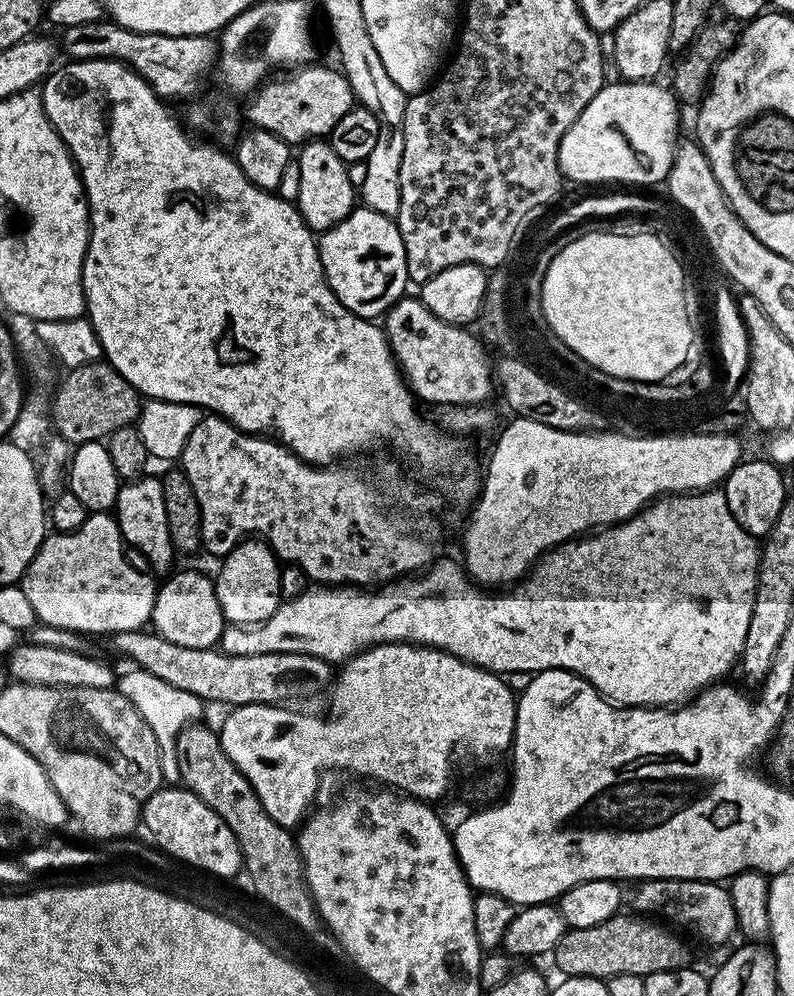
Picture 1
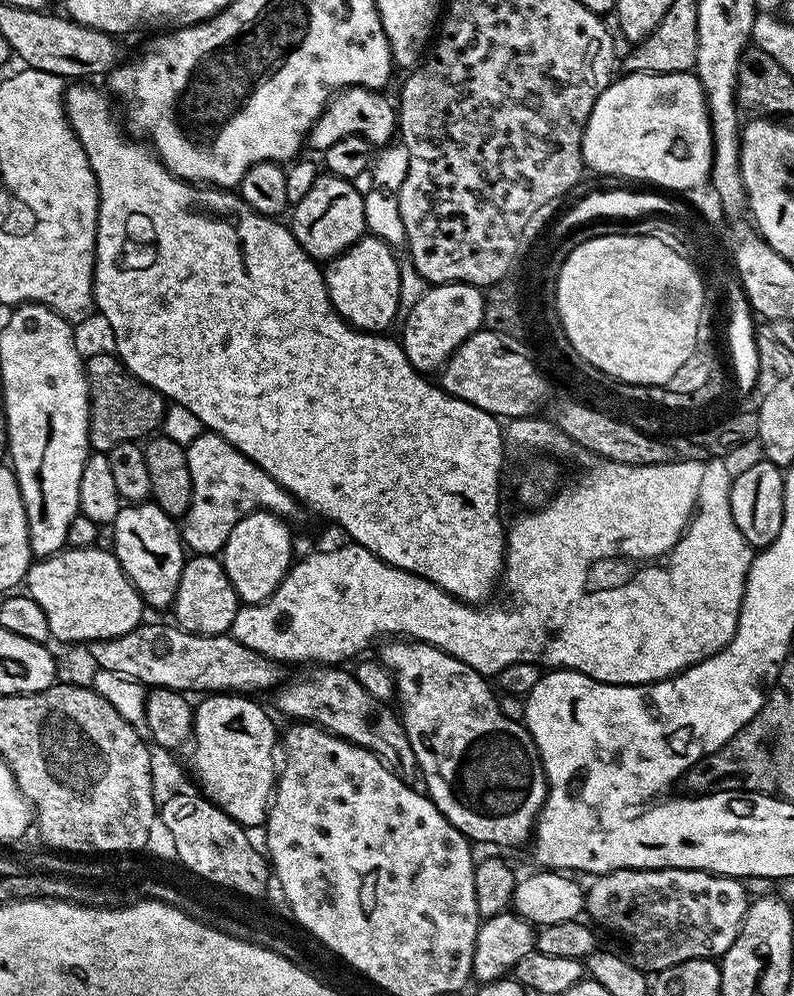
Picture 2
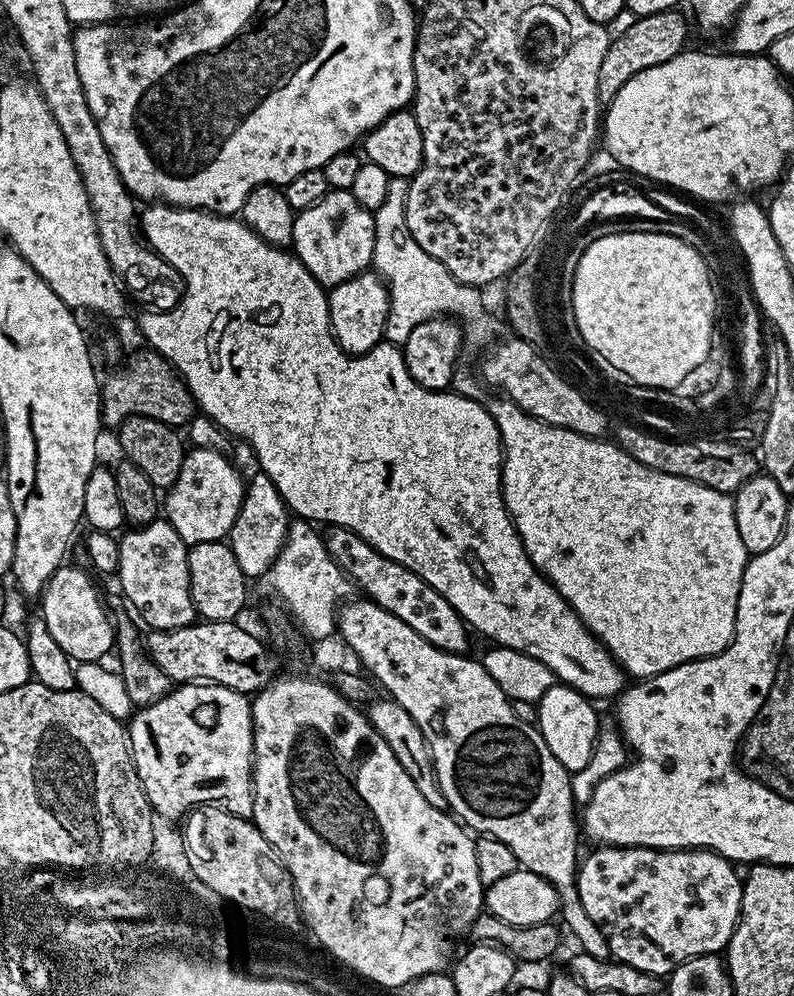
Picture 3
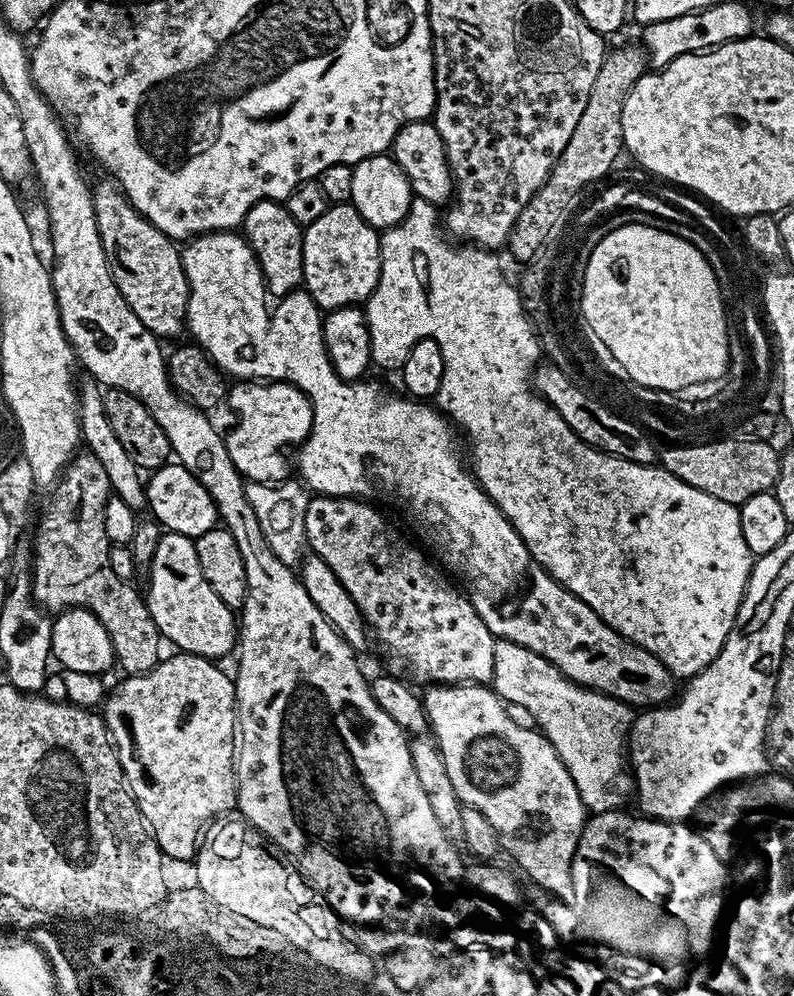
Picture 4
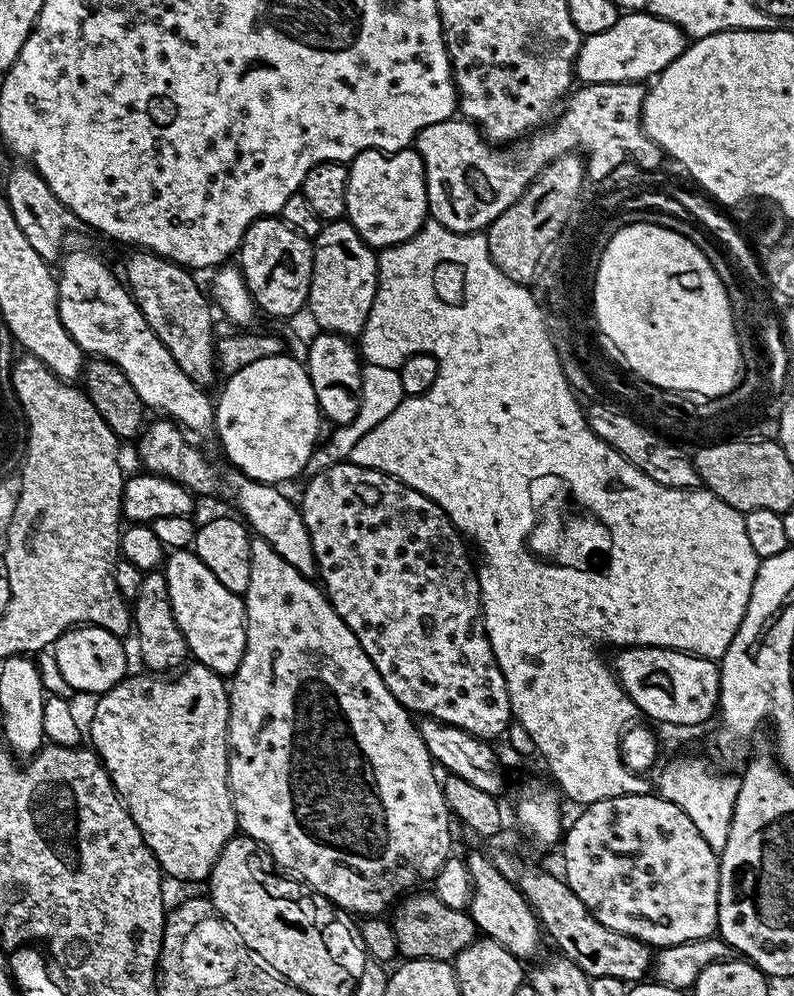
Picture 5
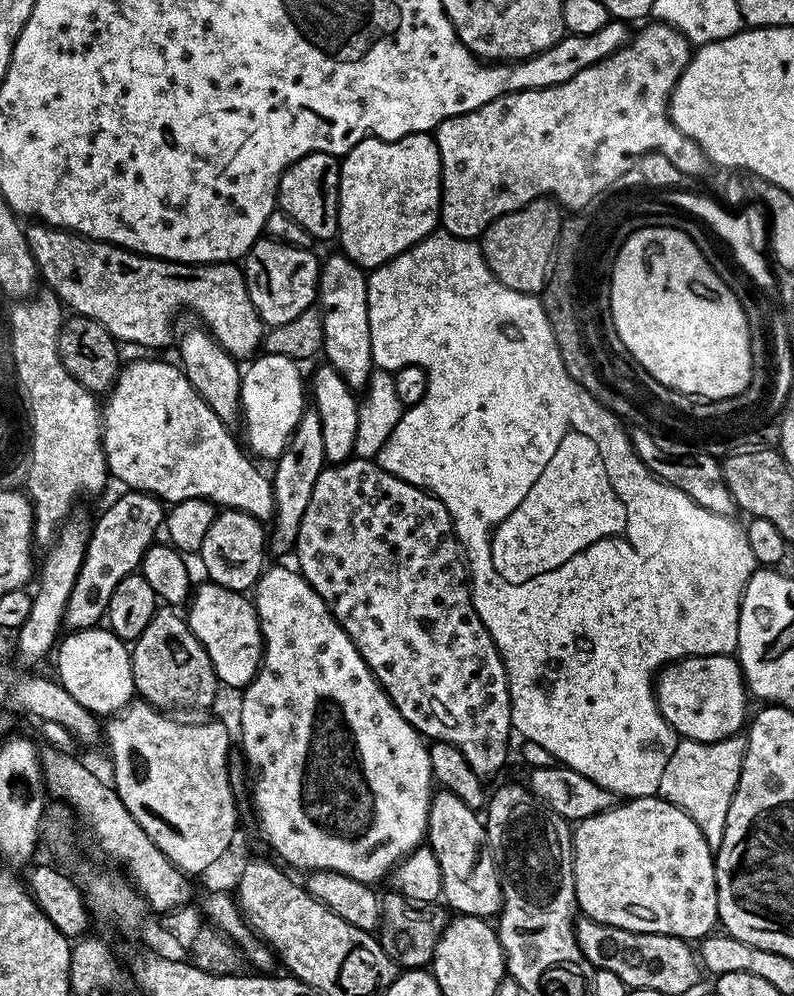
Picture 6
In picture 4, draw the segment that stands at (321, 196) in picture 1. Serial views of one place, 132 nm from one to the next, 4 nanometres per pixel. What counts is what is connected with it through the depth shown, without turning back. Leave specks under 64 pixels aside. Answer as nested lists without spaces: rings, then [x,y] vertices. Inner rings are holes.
[[[349,202],[329,206],[326,214],[322,214],[322,218],[310,222],[310,226],[303,229],[303,234],[304,283],[302,288],[310,294],[316,307],[321,310],[331,310],[363,305],[378,286],[381,233],[370,227],[362,218],[362,214],[358,214],[356,207]]]

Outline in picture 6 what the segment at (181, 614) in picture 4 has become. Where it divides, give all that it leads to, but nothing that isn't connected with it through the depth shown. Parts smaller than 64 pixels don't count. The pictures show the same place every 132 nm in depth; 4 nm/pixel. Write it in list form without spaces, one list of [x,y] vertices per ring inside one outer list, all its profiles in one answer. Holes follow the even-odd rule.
[[[204,582],[190,597],[186,619],[190,630],[194,630],[198,642],[202,642],[206,650],[212,668],[216,671],[217,681],[223,687],[225,684],[226,687],[237,690],[247,688],[260,669],[260,659],[264,656],[264,635],[260,632],[255,603],[245,593]]]

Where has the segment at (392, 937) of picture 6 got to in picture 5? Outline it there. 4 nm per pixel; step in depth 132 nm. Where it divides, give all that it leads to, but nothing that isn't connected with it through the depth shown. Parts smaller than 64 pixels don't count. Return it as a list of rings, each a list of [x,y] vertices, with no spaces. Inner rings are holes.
[[[428,890],[405,895],[391,913],[390,923],[399,955],[404,960],[455,961],[456,955],[478,939],[476,923],[465,909],[446,906],[446,902],[439,900],[431,891],[424,891]]]

